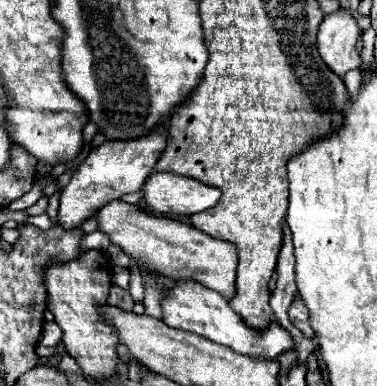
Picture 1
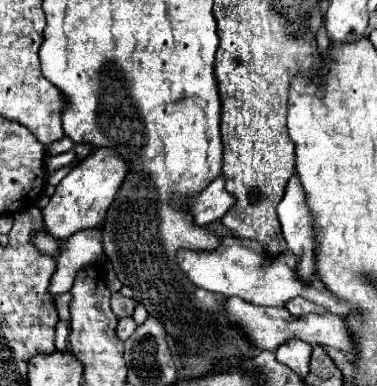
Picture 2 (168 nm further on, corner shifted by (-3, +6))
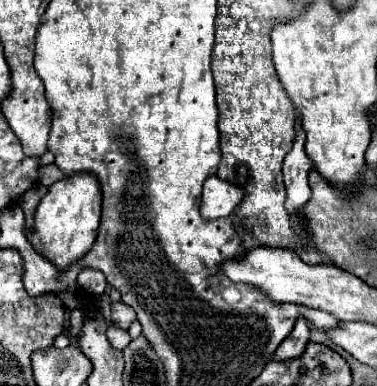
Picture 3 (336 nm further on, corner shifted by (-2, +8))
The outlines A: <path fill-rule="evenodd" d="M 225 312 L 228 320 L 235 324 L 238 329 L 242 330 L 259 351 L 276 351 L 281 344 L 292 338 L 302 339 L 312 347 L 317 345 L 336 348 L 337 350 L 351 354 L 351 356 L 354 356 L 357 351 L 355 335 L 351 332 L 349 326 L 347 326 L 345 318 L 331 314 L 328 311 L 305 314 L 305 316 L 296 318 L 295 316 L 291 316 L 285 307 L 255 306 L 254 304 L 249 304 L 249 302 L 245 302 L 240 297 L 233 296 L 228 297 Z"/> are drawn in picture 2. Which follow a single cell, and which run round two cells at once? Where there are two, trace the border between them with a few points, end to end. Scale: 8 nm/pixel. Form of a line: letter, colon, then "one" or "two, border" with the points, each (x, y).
A: one

